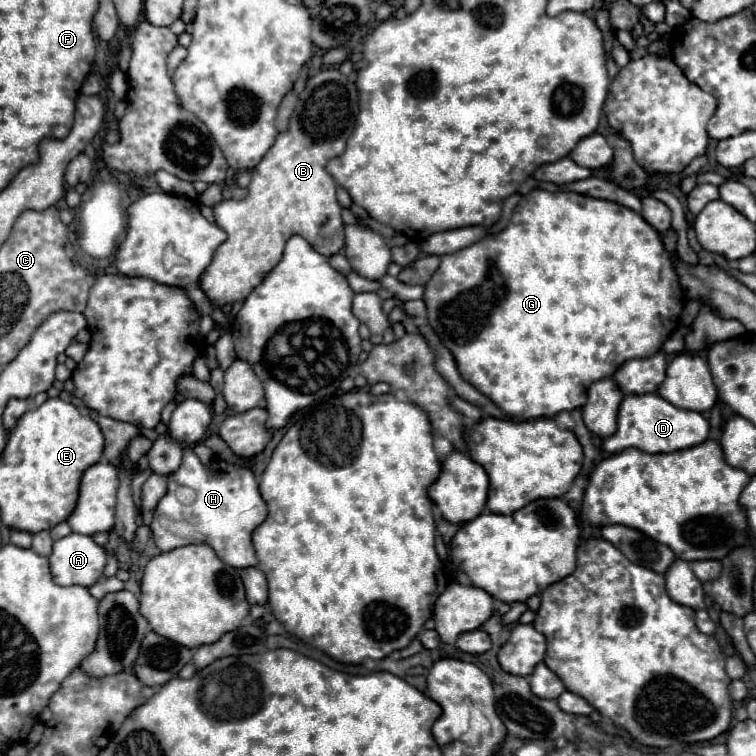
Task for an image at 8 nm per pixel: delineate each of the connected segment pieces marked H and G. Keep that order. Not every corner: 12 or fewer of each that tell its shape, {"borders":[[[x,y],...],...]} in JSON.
{"borders":[[[187,447],[153,513],[161,551],[257,565],[267,517],[253,471]],[[533,189],[427,321],[517,419],[587,403],[685,305],[661,235]]]}

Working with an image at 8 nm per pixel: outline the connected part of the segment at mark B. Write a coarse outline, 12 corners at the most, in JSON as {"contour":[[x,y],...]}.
{"contour":[[309,77],[247,197],[213,207],[227,233],[199,287],[245,301],[303,235],[343,249],[337,185],[357,89]]}

